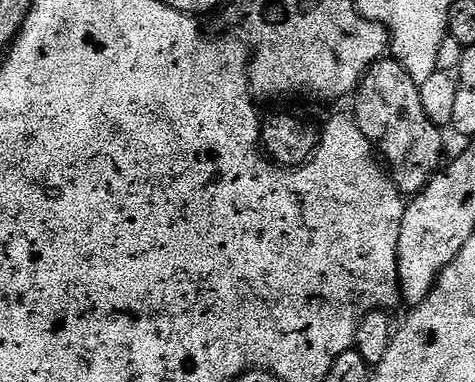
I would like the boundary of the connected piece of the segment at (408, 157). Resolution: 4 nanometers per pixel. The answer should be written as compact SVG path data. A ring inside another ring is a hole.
M385 58L374 66L370 66L370 70L361 78L360 86L354 93L355 100L354 115L358 130L362 130L362 134L366 134L366 138L372 144L377 157L382 161L400 195L405 198L416 196L440 171L442 161L445 159L445 133L434 122L430 122L430 118L426 118L426 110L422 110L419 83L414 78L410 78L408 71L396 59Z

